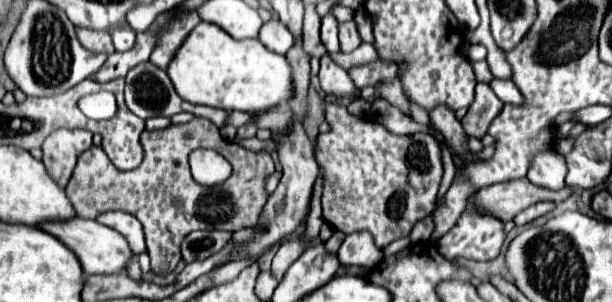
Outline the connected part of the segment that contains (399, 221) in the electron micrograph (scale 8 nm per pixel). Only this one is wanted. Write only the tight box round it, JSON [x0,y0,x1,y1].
[315,103,443,249]

